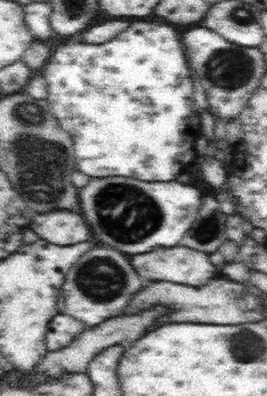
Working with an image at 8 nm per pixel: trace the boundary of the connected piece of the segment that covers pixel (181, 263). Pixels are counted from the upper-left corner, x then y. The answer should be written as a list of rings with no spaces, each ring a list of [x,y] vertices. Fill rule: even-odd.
[[[158,246],[131,259],[136,271],[150,281],[170,281],[182,286],[202,287],[220,277],[220,266],[210,262],[203,251],[189,247]]]

